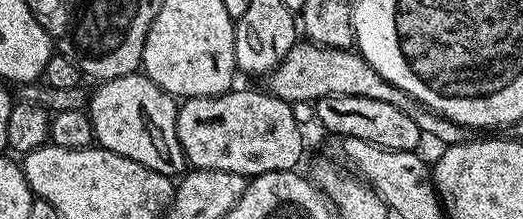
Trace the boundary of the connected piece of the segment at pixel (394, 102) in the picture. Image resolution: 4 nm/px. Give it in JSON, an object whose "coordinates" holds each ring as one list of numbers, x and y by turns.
{"coordinates":[[308,39,298,40,273,68,272,73,268,74,267,81,268,92,290,103,315,103,327,95,359,95,363,99,379,99,379,103,391,103,391,107,399,107,403,115,411,115,415,127,419,127,422,135,442,141,440,144,445,147,458,145,471,137,470,130,464,125,457,125,451,119,431,111,405,91,399,91,399,87,387,83,387,79,383,79,383,75,379,75,379,71,375,71,375,67,371,67,371,63,363,60,360,53,353,49,328,49,322,45,314,45]]}

